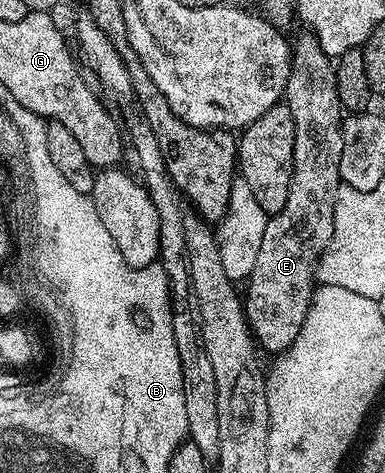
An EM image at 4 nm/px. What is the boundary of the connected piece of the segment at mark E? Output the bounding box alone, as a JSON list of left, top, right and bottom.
[244,32,344,355]

